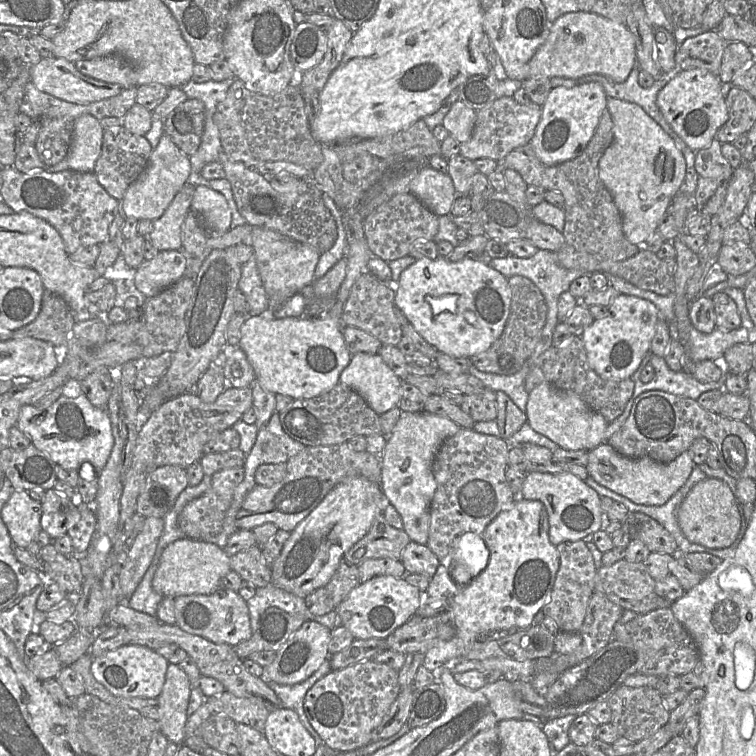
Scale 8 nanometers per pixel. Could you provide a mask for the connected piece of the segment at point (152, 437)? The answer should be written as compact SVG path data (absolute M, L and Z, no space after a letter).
M246 387L227 389L212 403L203 402L194 392L185 393L164 402L153 411L140 428L131 465L124 475L120 499L122 534L125 534L127 520L136 513L138 496L151 472L168 465L186 469L199 462L204 455L205 444L218 433L233 427L252 405L252 389Z

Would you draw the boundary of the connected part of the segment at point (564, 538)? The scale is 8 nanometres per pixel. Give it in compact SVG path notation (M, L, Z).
M528 472L518 497L543 503L548 515L549 540L555 546L562 542L583 540L601 530L601 496L571 473Z

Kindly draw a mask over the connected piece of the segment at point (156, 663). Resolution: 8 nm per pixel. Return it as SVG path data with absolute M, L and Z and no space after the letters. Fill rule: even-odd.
M127 644L93 659L91 672L112 694L122 697L157 698L166 680L169 662L146 646Z

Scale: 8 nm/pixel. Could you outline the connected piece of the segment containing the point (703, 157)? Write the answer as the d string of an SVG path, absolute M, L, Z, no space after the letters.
M717 139L696 151L695 168L699 177L730 179L733 168L721 153L722 143Z

